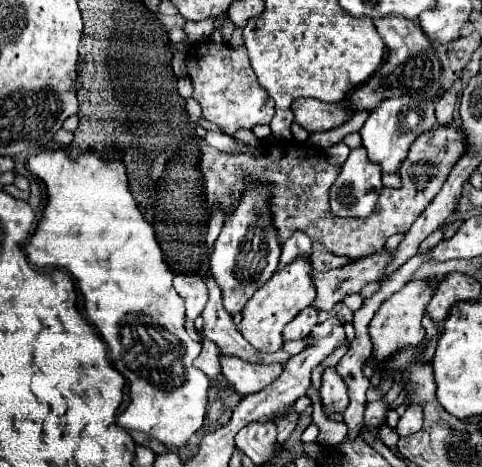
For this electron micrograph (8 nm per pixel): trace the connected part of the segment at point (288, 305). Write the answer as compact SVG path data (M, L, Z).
M297 256L291 264L287 264L283 270L277 270L259 290L253 294L253 300L247 302L243 308L243 320L239 324L239 330L243 338L255 346L259 352L277 352L283 344L283 328L287 322L295 318L297 312L301 312L305 306L313 304L313 296L317 296L317 288L313 284L313 266L309 256Z

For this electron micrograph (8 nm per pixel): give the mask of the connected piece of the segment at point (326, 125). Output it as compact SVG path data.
M313 98L295 100L293 114L295 114L295 122L301 124L301 128L305 128L307 132L333 130L349 118L347 108L343 104L325 104Z

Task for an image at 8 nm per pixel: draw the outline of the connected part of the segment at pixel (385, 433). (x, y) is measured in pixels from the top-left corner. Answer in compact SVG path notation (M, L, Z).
M383 424L383 426L379 428L379 438L381 438L387 446L391 446L391 448L395 448L395 446L397 446L397 440L399 440L397 432L395 432L389 424Z

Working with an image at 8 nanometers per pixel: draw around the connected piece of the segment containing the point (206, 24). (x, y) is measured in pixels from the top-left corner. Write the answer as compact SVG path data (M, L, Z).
M209 17L201 21L187 21L184 32L191 44L203 42L209 39L214 30L215 18Z

